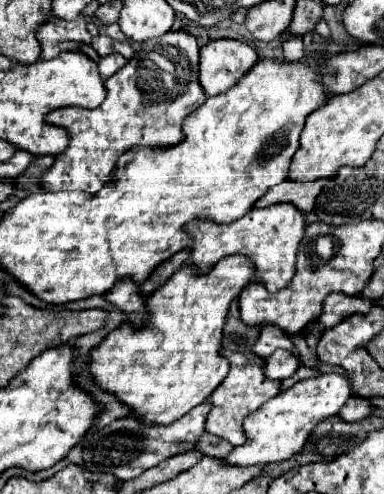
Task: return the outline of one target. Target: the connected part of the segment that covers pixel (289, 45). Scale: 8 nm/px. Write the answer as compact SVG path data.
M288 37L286 41L282 41L282 51L286 61L298 61L298 57L304 57L302 37Z

